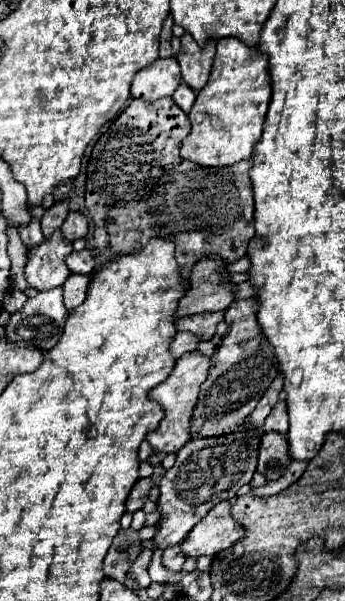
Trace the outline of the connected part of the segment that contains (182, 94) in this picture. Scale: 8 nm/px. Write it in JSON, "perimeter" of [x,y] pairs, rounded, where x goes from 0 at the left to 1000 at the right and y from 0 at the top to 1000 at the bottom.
{"perimeter":[[[525,140],[525,143],[507,150],[507,156],[501,156],[501,166],[513,170],[513,176],[519,176],[525,183],[536,183],[536,186],[554,183],[565,163],[571,163],[565,150],[554,150],[542,140]]]}

